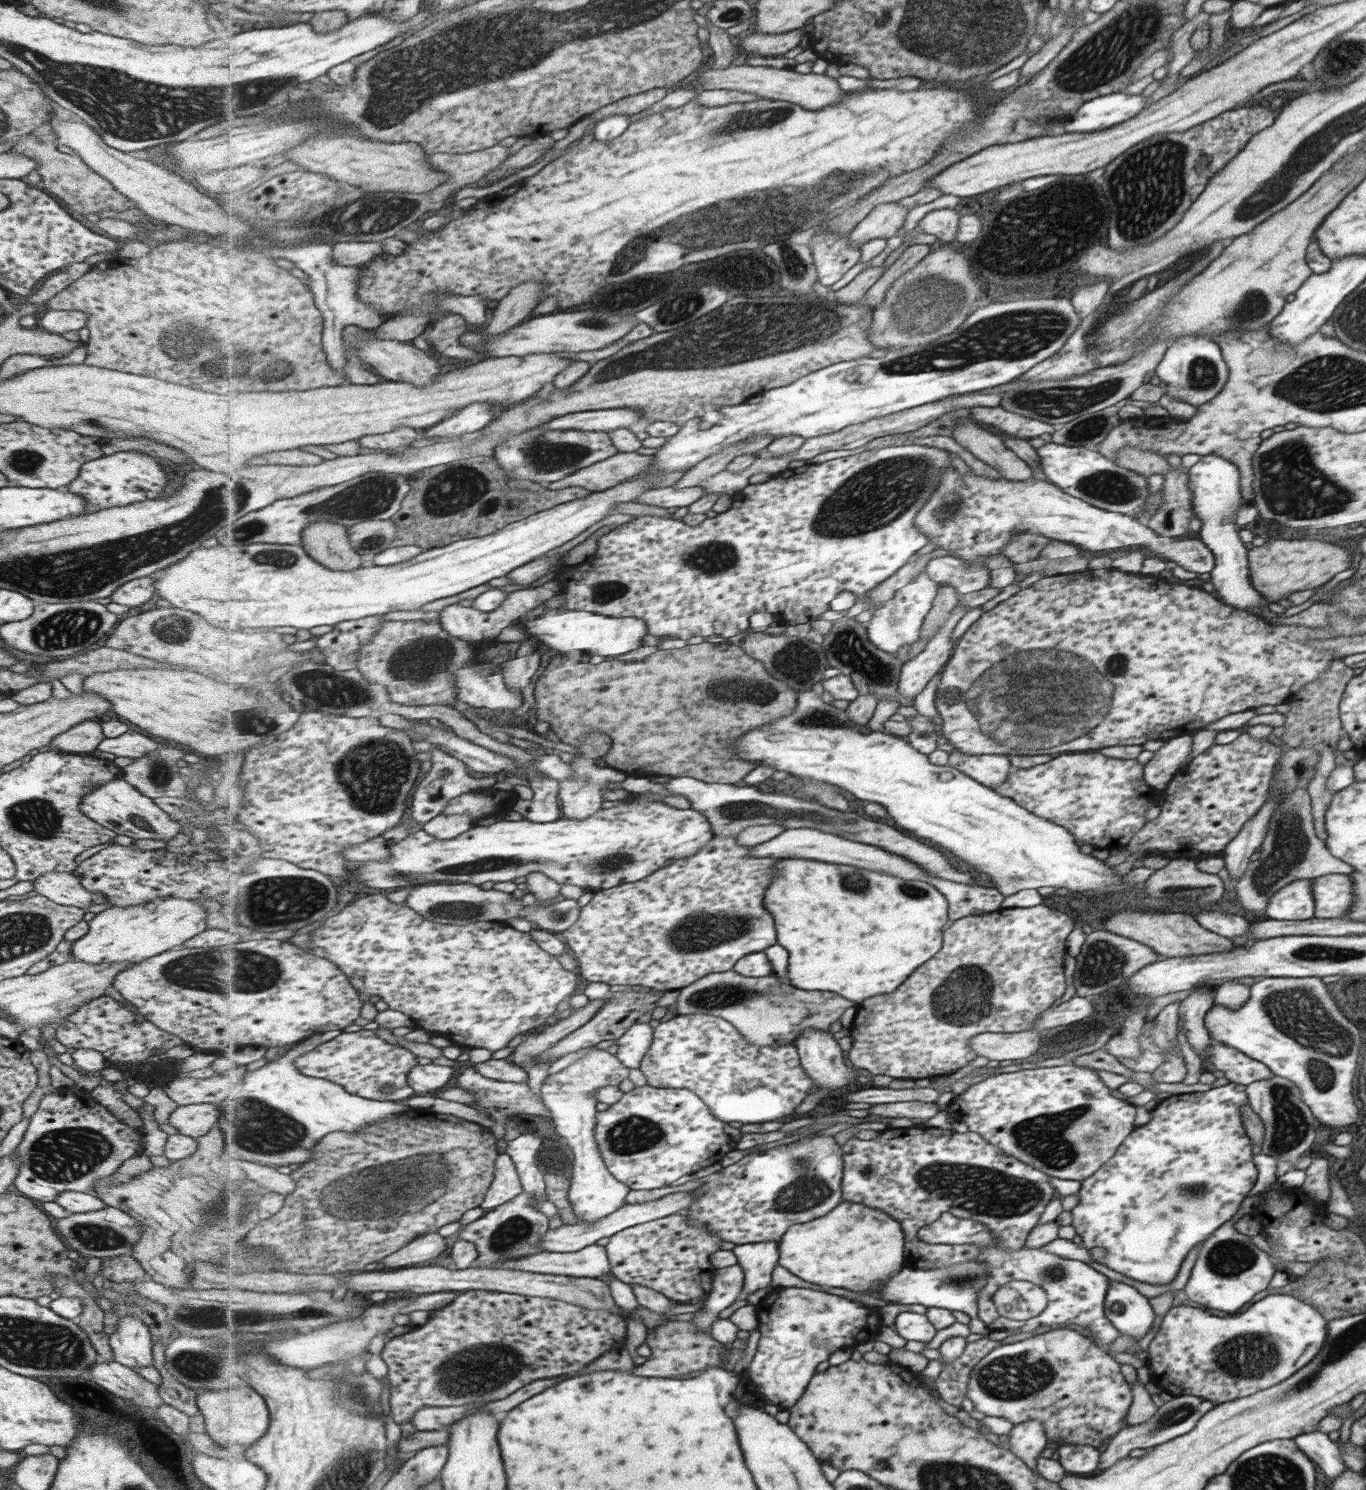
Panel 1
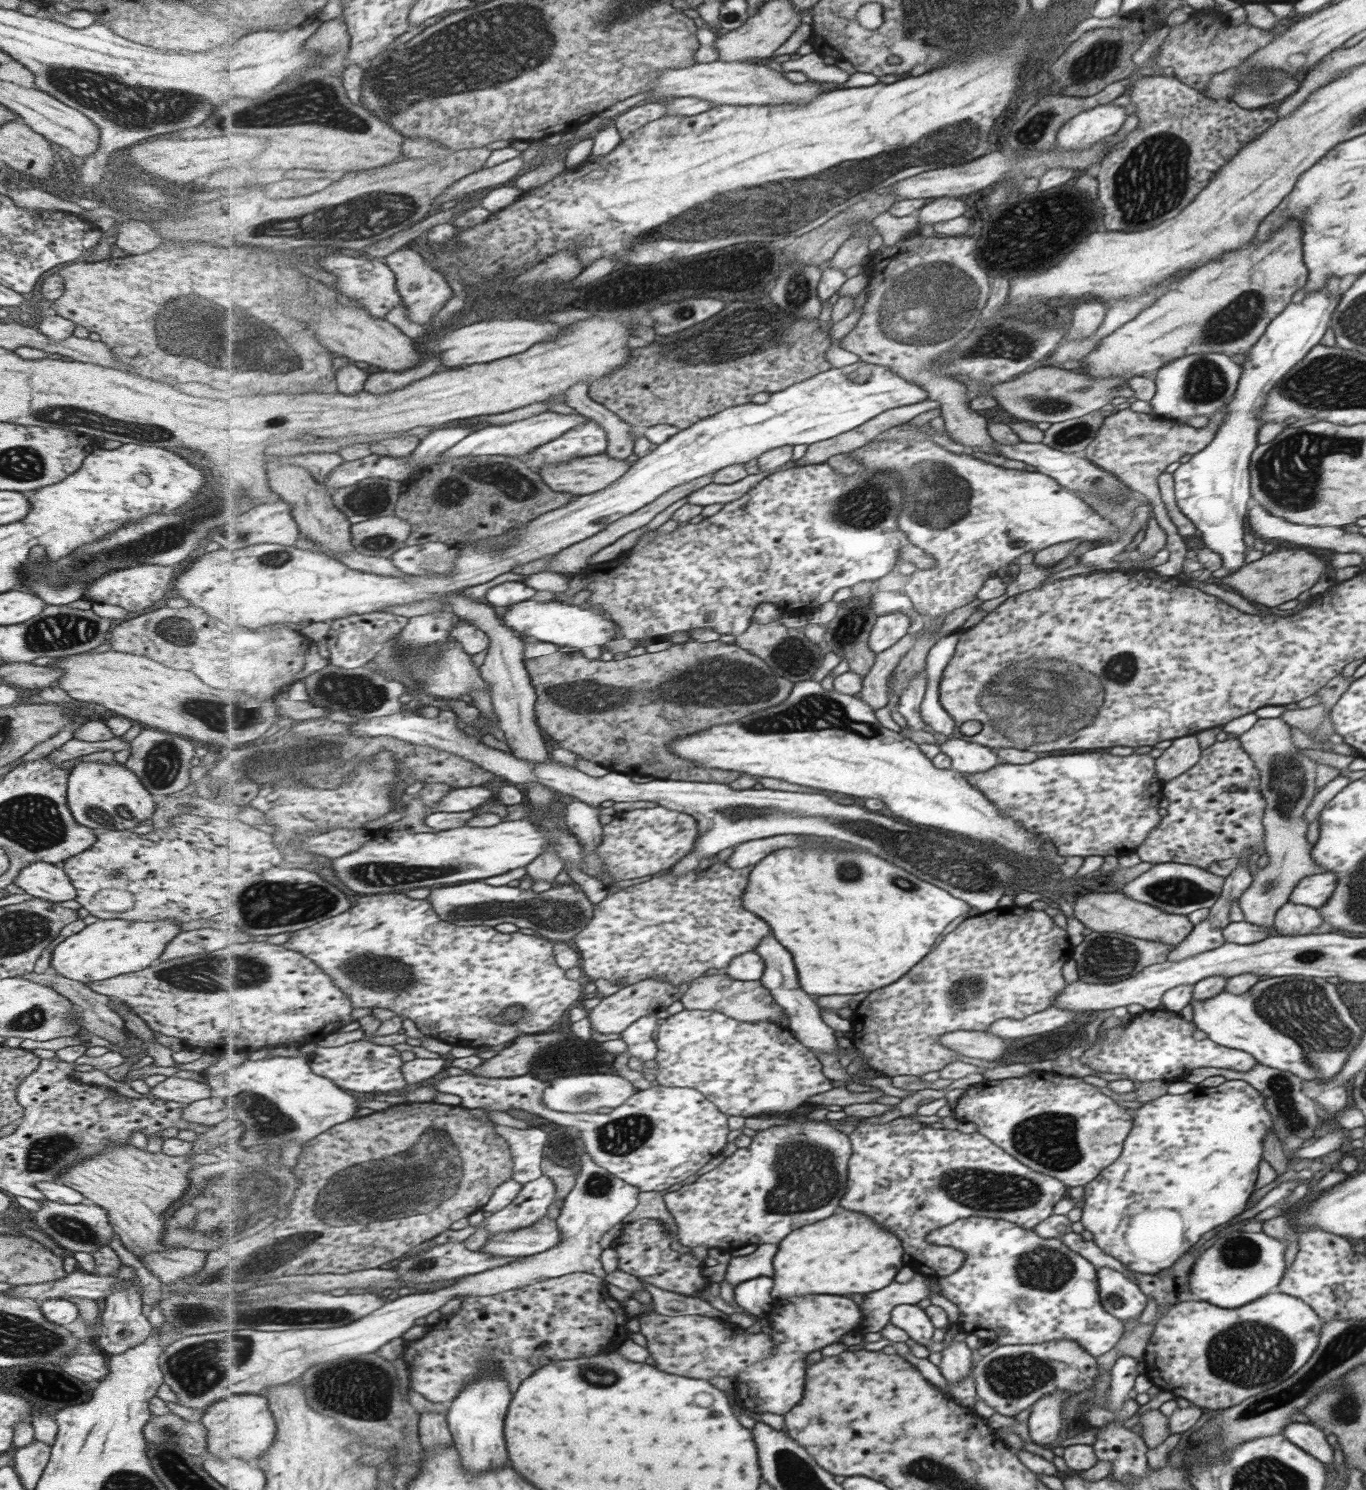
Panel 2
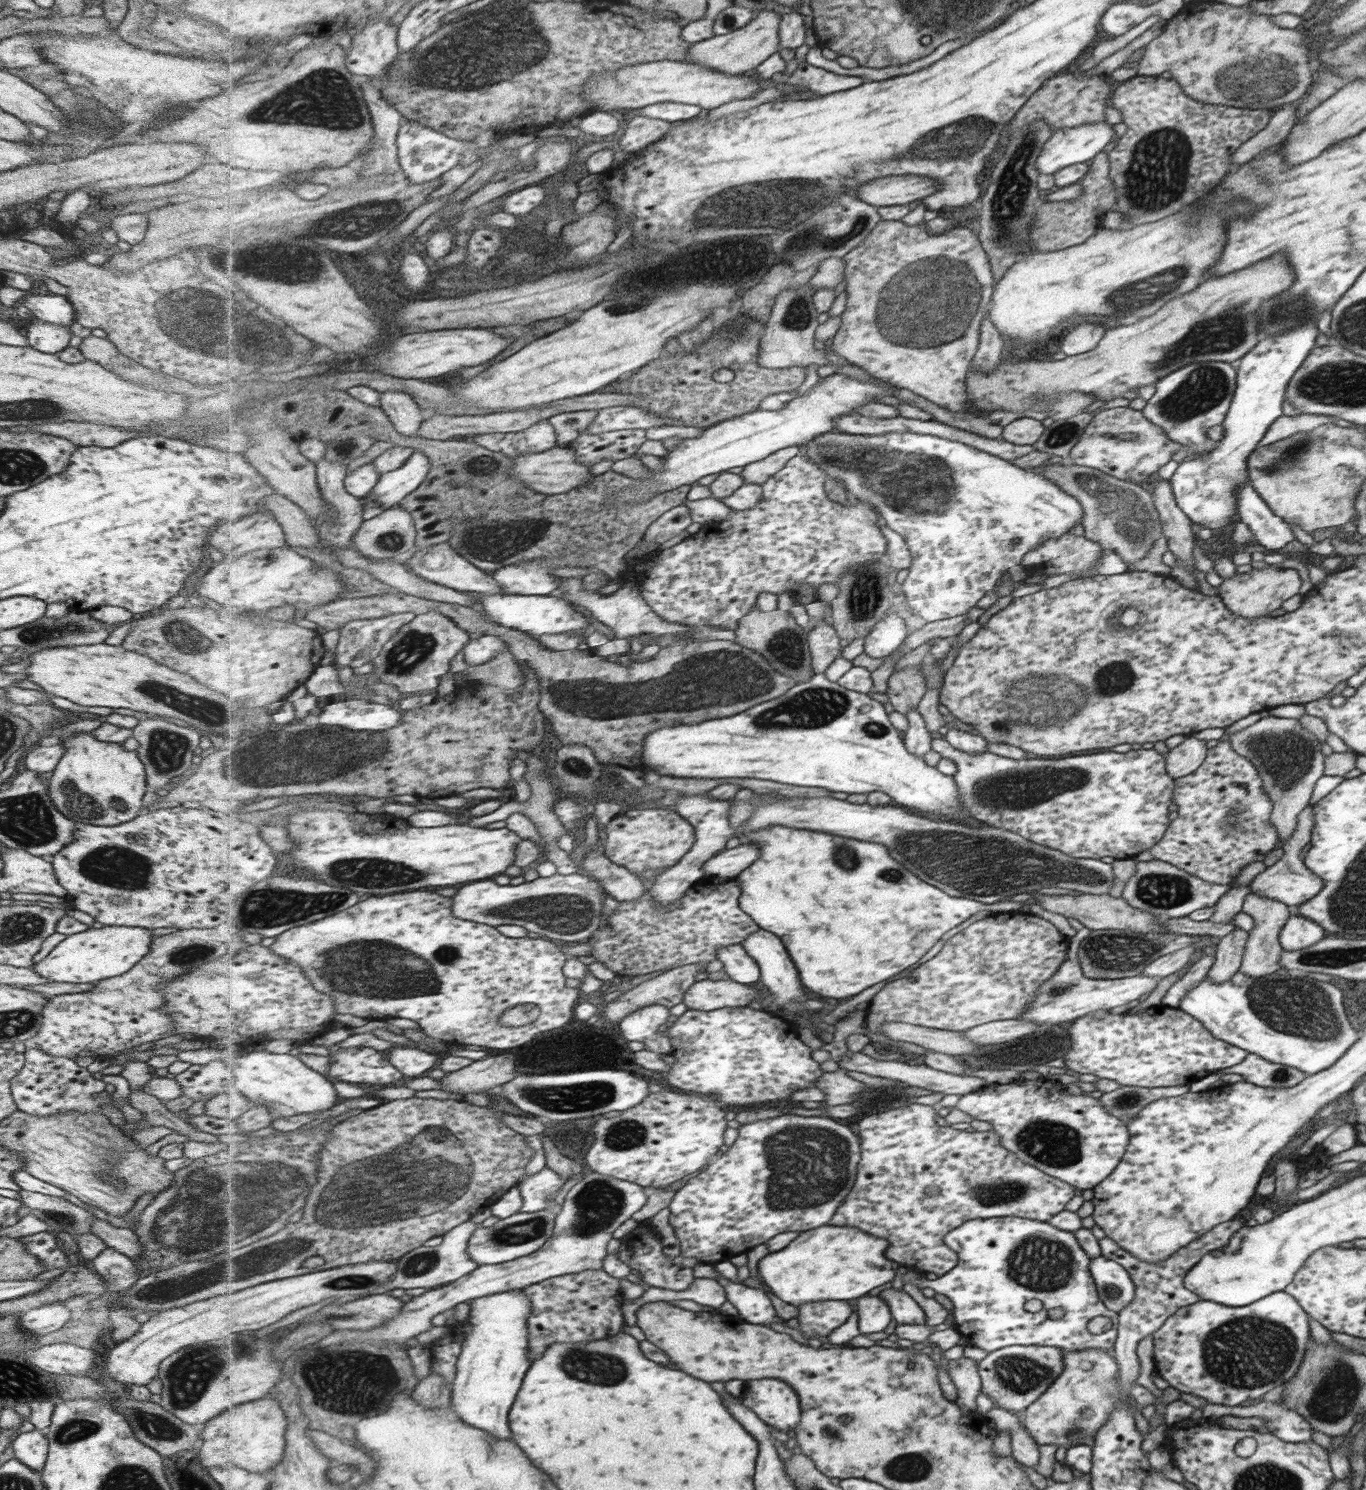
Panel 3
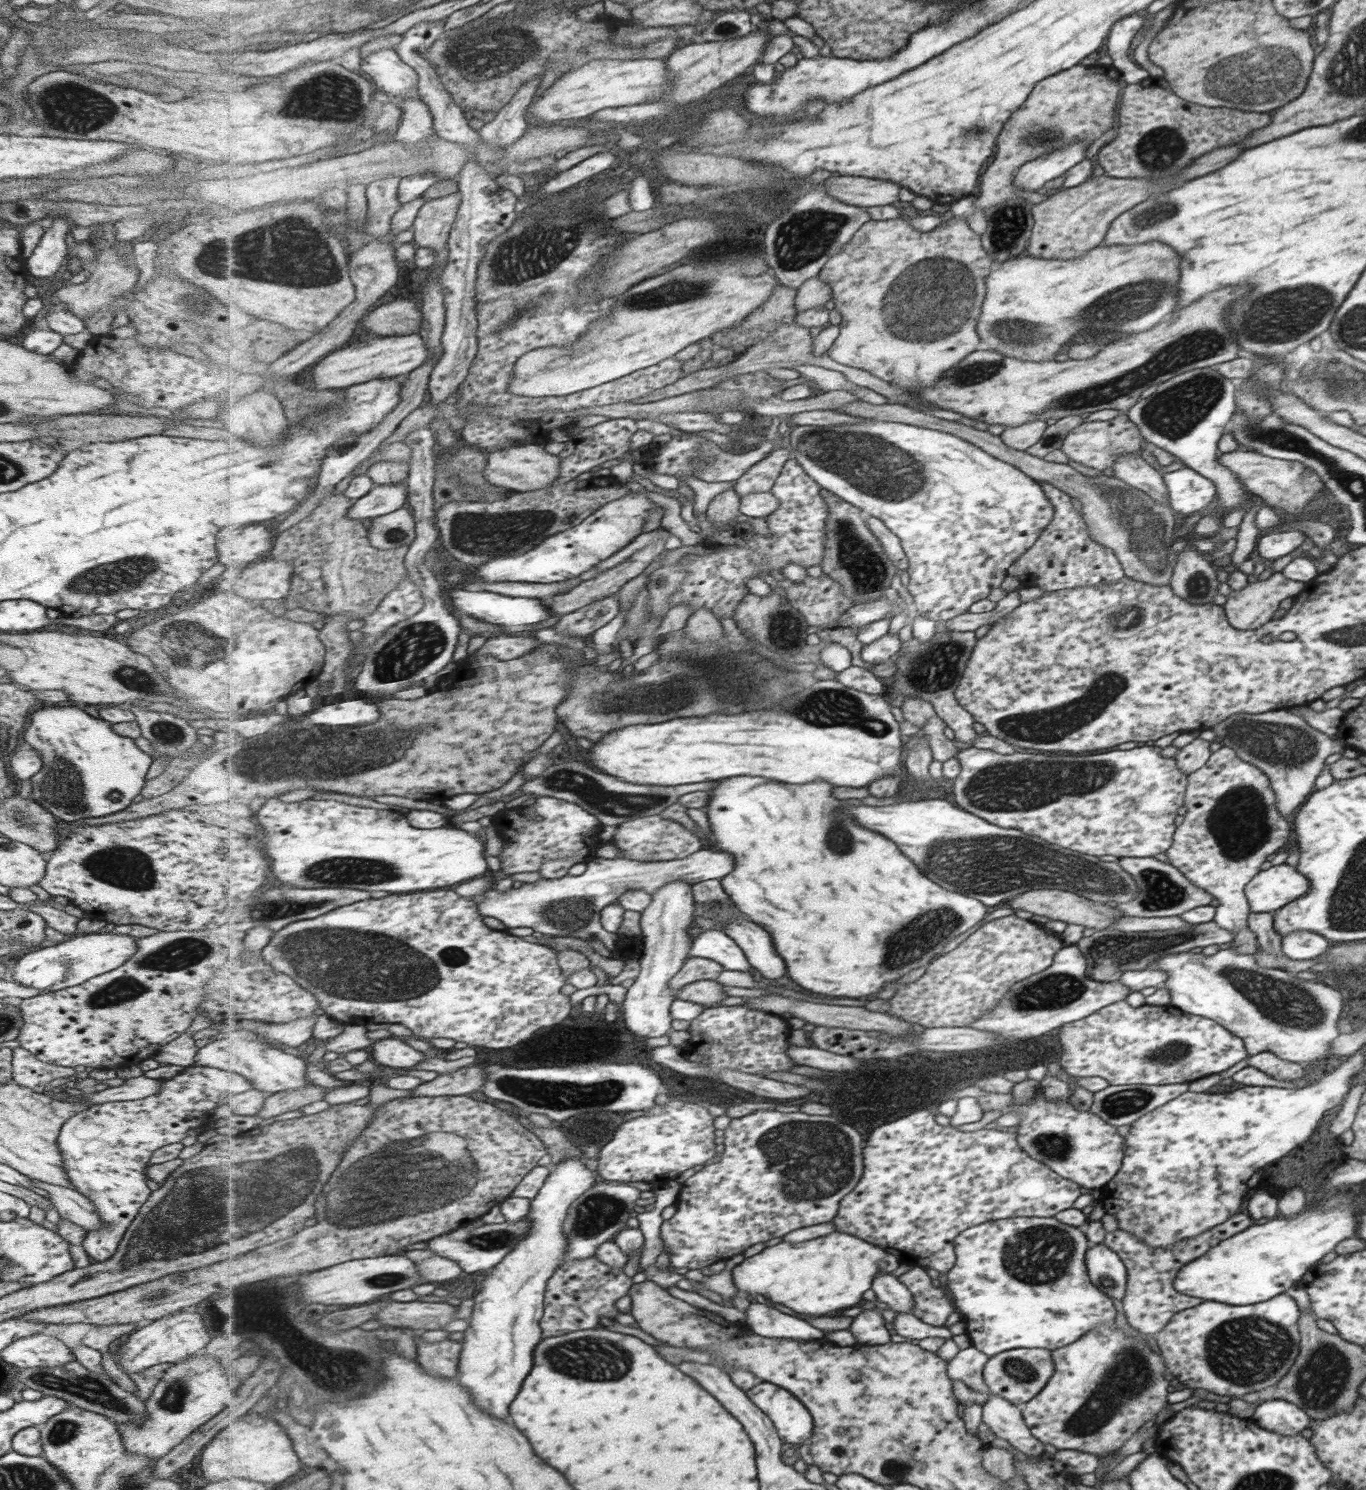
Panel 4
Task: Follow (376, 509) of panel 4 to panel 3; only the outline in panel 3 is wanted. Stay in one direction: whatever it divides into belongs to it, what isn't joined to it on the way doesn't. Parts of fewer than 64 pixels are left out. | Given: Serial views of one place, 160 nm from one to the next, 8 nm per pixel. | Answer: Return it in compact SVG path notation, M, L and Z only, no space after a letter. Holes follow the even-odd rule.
M421 451L415 452L409 461L399 467L399 470L380 476L370 491L370 499L378 502L383 508L397 507L403 498L407 498L423 484L431 467L427 455L422 454Z

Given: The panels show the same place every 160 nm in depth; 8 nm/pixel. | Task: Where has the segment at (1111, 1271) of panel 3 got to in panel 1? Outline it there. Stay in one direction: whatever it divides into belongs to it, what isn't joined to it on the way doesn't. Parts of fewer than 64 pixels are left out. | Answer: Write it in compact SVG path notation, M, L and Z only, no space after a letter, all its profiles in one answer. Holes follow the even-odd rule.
M1121 1282L1109 1283L1104 1297L1104 1313L1121 1336L1129 1336L1139 1342L1155 1320L1148 1299Z

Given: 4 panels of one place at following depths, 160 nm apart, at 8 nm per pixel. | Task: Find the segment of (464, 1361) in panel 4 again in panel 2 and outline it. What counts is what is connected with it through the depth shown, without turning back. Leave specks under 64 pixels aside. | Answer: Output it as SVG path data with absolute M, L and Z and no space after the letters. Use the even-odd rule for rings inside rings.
M493 1369L485 1371L476 1381L469 1383L450 1404L450 1411L447 1412L449 1428L468 1471L482 1473L509 1462L505 1423L514 1395L510 1380Z

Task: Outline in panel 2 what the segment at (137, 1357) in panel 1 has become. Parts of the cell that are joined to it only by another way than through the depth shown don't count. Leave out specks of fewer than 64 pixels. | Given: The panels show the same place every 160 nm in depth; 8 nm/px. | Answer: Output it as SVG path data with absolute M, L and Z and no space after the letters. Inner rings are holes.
M127 1286L123 1290L109 1289L109 1294L103 1298L103 1310L101 1310L101 1334L94 1338L94 1346L102 1349L105 1353L113 1356L129 1351L145 1342L145 1338L150 1336L152 1326L145 1316L141 1315L142 1301L137 1296L137 1291L133 1286Z

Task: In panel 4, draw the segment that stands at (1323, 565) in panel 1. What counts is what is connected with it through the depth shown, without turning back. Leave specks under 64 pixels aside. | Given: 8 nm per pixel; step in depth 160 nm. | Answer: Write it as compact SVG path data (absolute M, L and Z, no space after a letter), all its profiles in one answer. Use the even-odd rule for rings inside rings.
M1272 572L1271 575L1263 581L1257 580L1253 583L1248 583L1245 589L1239 591L1230 590L1225 603L1222 605L1224 615L1233 628L1241 630L1259 628L1271 620L1271 616L1273 616L1273 612L1279 608L1278 604L1281 600L1299 595L1303 588L1303 582L1289 580L1283 576L1281 572Z

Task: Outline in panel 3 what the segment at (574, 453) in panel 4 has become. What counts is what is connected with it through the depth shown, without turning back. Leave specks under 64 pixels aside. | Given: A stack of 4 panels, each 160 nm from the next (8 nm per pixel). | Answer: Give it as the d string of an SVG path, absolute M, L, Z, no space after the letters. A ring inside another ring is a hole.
M619 429L609 432L582 433L572 443L577 461L593 466L603 460L625 460L635 456L648 442L643 429Z

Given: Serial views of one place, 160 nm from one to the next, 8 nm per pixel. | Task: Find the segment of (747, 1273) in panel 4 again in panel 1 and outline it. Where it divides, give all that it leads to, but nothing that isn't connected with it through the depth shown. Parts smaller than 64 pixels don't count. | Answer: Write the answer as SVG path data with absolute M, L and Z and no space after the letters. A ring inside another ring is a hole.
M845 1202L827 1218L789 1228L780 1240L780 1265L813 1284L873 1291L881 1284L877 1280L887 1280L903 1268L903 1247L900 1221L882 1210Z

